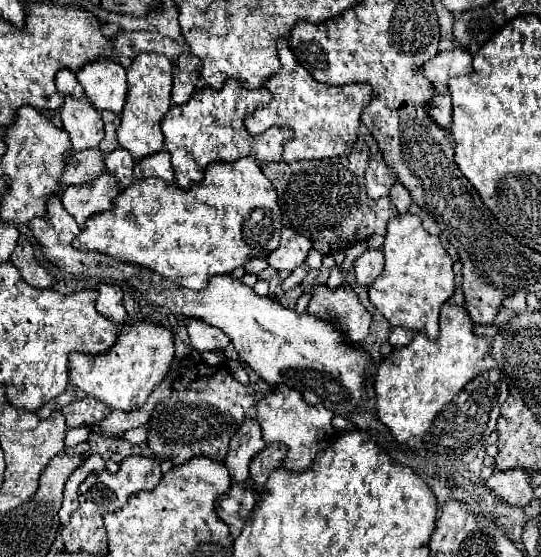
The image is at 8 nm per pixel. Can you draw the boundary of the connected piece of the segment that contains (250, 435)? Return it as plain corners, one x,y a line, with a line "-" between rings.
247,418
245,424
239,428
237,436
233,436
229,454
225,458
225,466
229,468
229,474
233,482
243,482
249,476
249,462
265,448
265,442
261,438
261,428
255,418

